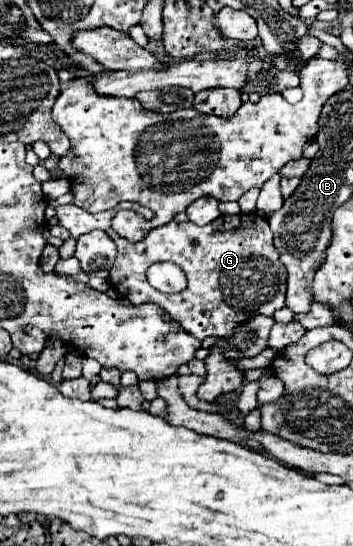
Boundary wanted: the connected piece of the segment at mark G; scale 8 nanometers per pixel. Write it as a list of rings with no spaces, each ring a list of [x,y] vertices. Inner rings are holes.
[[[48,200],[48,204],[52,204],[56,208],[56,216],[60,220],[60,226],[64,226],[74,240],[78,240],[82,234],[86,234],[88,226],[92,226],[92,228],[104,230],[116,242],[118,254],[116,254],[116,262],[114,262],[114,268],[110,270],[108,280],[120,296],[124,296],[132,304],[154,302],[154,304],[162,306],[172,318],[180,320],[180,324],[186,328],[186,332],[190,332],[198,340],[204,340],[208,336],[230,338],[244,320],[250,320],[250,316],[258,316],[258,314],[274,316],[276,310],[286,306],[284,304],[284,300],[286,300],[286,272],[284,272],[284,264],[280,262],[278,252],[272,244],[272,234],[270,234],[270,226],[268,226],[266,216],[260,216],[260,214],[236,214],[236,216],[228,216],[228,218],[220,216],[208,226],[196,226],[190,220],[186,220],[186,222],[172,220],[164,226],[154,228],[142,242],[132,244],[132,242],[120,238],[110,228],[110,220],[114,218],[114,214],[118,210],[124,210],[124,208],[134,208],[144,218],[148,218],[148,208],[144,208],[136,202],[120,202],[116,208],[106,210],[106,212],[98,212],[98,214],[90,214],[90,212],[74,206],[74,204],[60,206],[60,204],[56,204],[56,200]],[[164,260],[176,262],[186,272],[186,276],[188,276],[188,288],[186,290],[182,290],[178,294],[164,294],[164,292],[158,292],[156,288],[152,288],[148,284],[148,280],[146,280],[148,266],[152,266],[156,262],[164,262]]]

